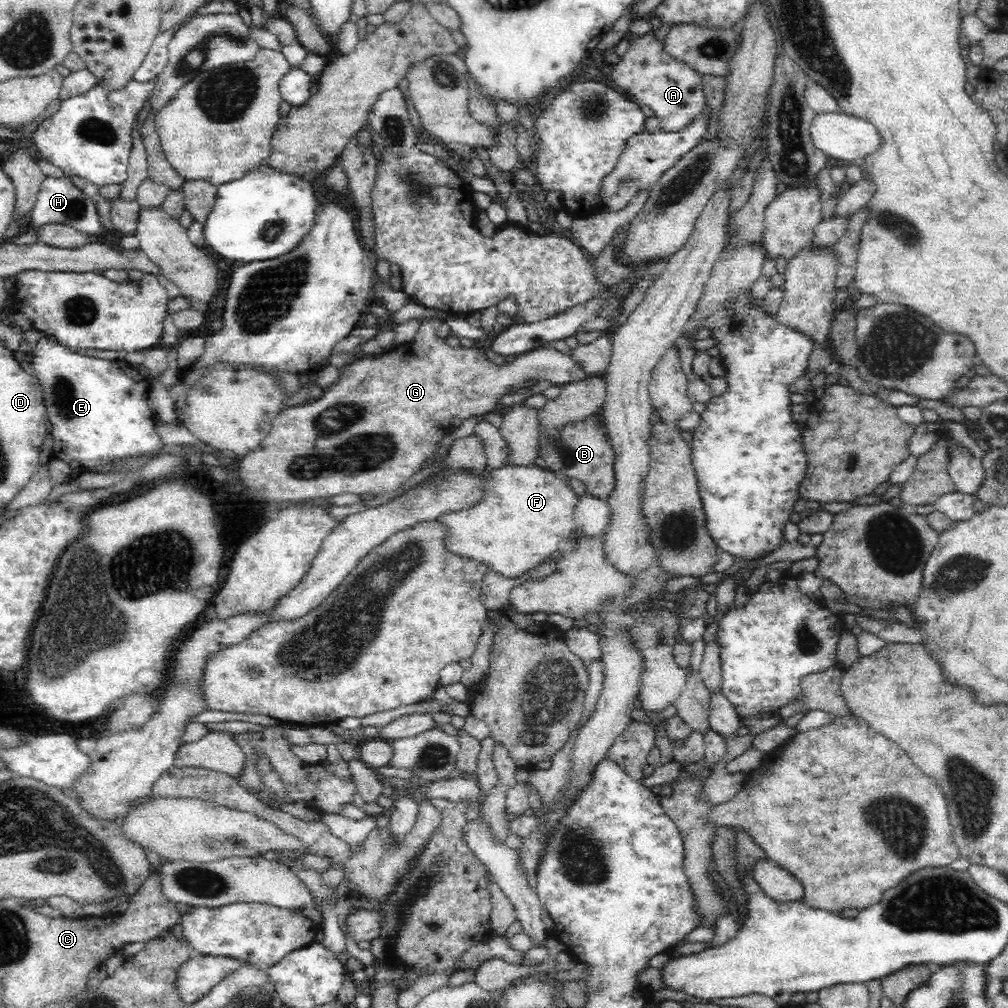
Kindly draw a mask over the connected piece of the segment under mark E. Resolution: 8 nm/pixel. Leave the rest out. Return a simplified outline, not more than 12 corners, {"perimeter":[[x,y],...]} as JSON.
{"perimeter":[[46,336],[27,358],[53,458],[162,450],[150,382]]}

